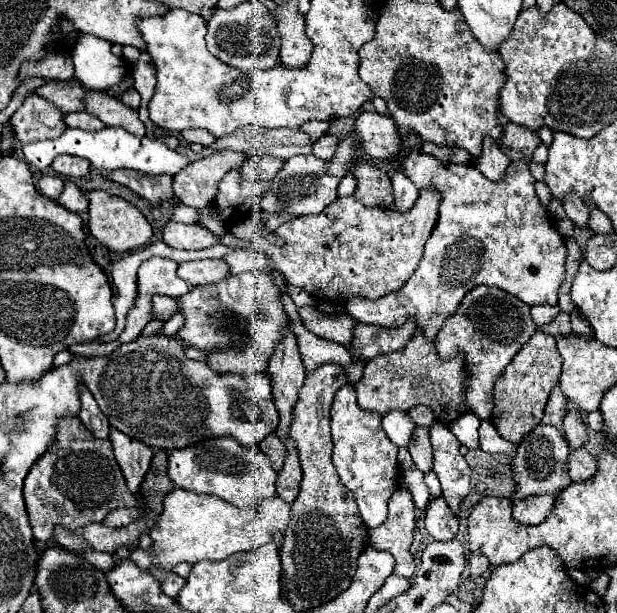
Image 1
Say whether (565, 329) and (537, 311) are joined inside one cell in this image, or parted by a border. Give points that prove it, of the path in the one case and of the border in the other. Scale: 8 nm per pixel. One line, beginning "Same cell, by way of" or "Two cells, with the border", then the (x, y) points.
Two cells, with the border (539, 329), (540, 327), (547, 326), (548, 323), (552, 324), (554, 322), (554, 319), (561, 312)

